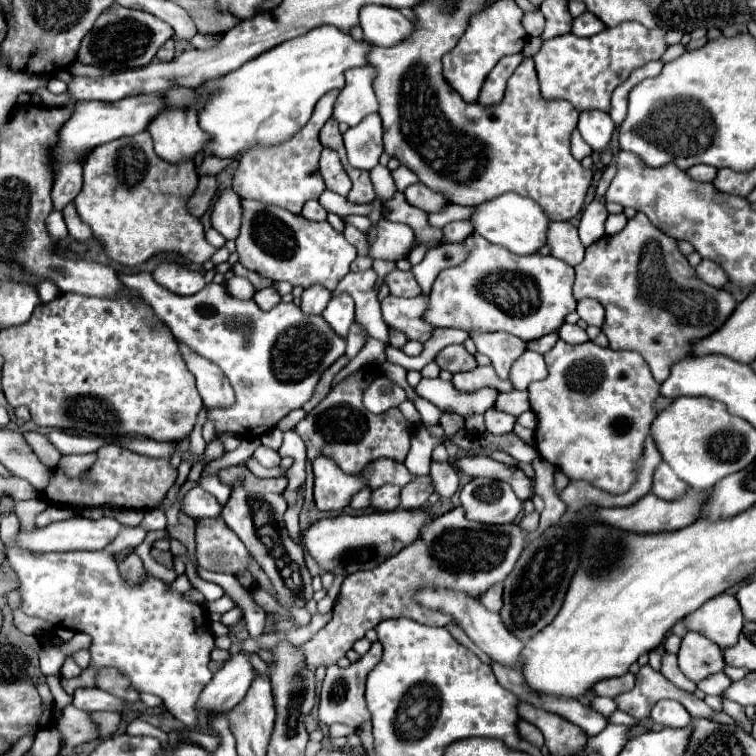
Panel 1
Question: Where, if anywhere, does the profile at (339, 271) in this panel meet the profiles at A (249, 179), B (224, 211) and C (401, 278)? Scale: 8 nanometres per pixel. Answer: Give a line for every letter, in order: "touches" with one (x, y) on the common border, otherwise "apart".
A: touches (273, 204)
B: touches (241, 219)
C: apart

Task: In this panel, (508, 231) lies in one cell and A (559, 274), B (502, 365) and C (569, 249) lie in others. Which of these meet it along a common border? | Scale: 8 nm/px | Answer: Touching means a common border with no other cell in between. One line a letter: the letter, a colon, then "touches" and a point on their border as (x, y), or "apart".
A: touches (503, 245)
B: apart
C: touches (546, 232)

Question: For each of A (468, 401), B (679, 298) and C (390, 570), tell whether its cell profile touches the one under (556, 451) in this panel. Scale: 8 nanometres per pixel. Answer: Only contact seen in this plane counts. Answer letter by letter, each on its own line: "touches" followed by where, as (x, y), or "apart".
A: apart
B: touches (642, 359)
C: touches (548, 461)

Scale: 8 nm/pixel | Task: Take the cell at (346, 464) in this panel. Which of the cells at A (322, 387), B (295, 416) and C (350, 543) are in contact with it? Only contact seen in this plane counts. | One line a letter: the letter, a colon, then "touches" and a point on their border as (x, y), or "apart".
A: touches (320, 400)
B: touches (300, 421)
C: apart

